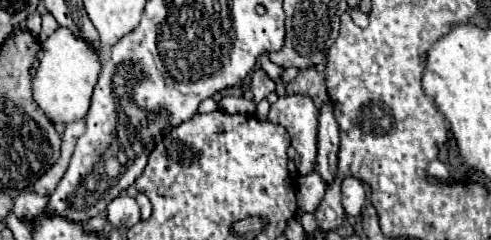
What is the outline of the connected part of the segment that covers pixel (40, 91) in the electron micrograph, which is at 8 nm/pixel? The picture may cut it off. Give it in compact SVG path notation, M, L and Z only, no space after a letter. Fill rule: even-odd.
M67 27L55 29L55 33L51 33L41 47L43 59L33 79L33 99L51 121L69 123L75 119L83 119L87 115L91 93L101 71L99 51L85 39L79 39L73 31L67 31Z

